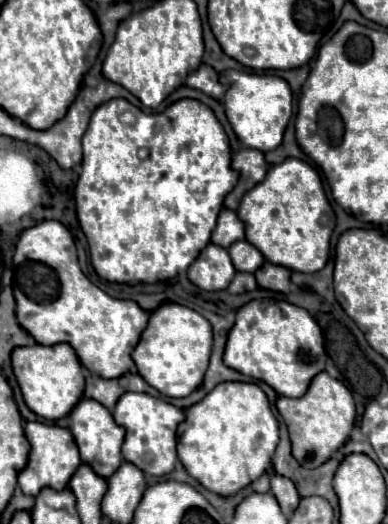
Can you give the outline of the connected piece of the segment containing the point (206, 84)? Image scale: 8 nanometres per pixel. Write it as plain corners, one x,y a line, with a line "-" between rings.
201,65
197,71
189,73
189,77
187,77
185,83
187,83
187,87
199,89
205,95
209,95
209,97
213,97
217,101
221,101
223,95
225,95
225,87
221,87
215,69
209,67
209,65

